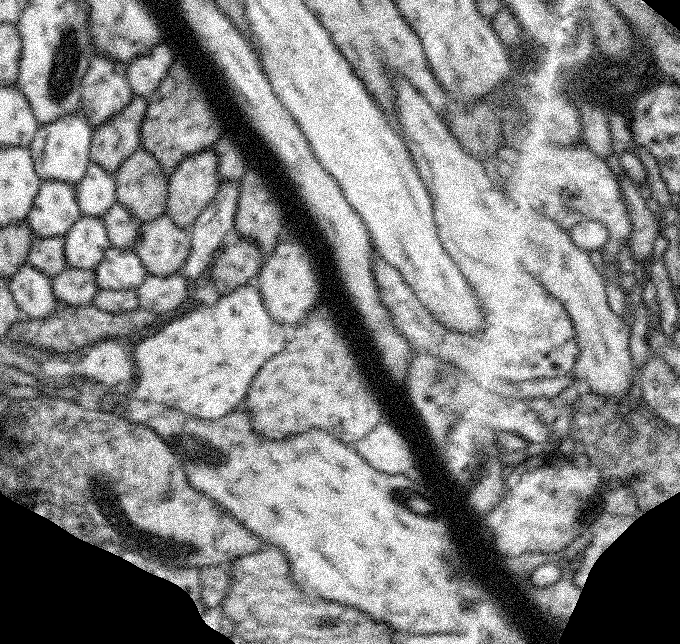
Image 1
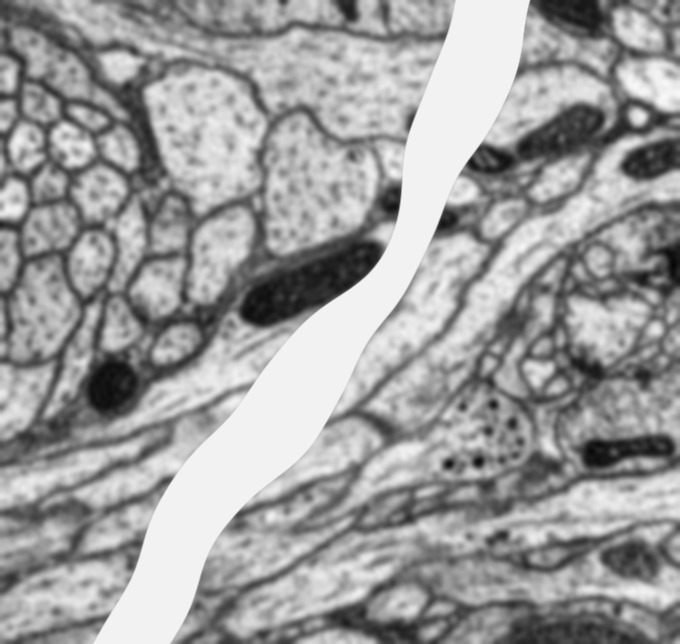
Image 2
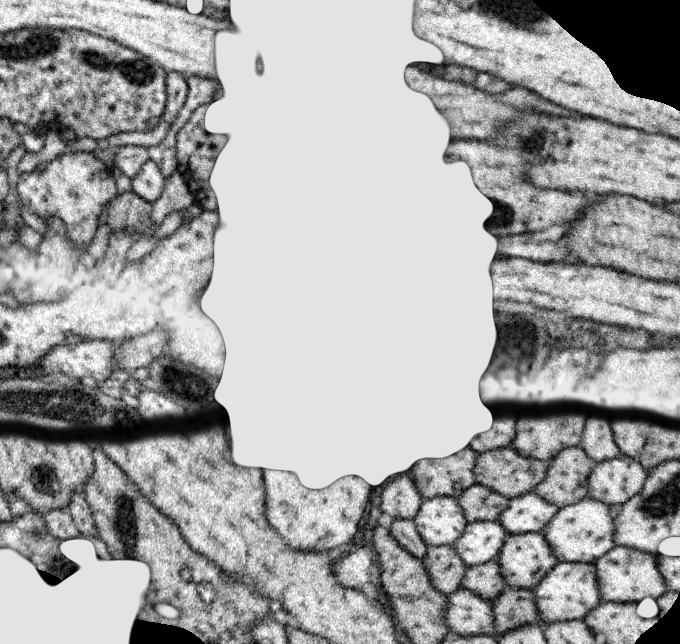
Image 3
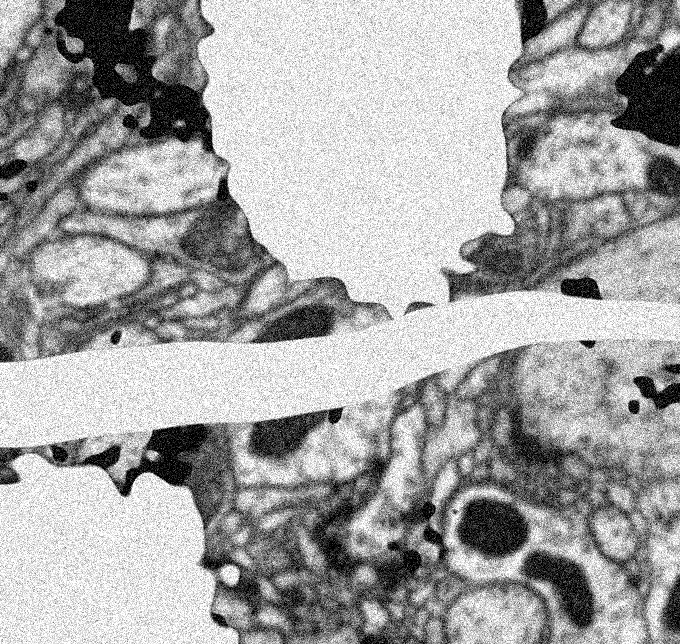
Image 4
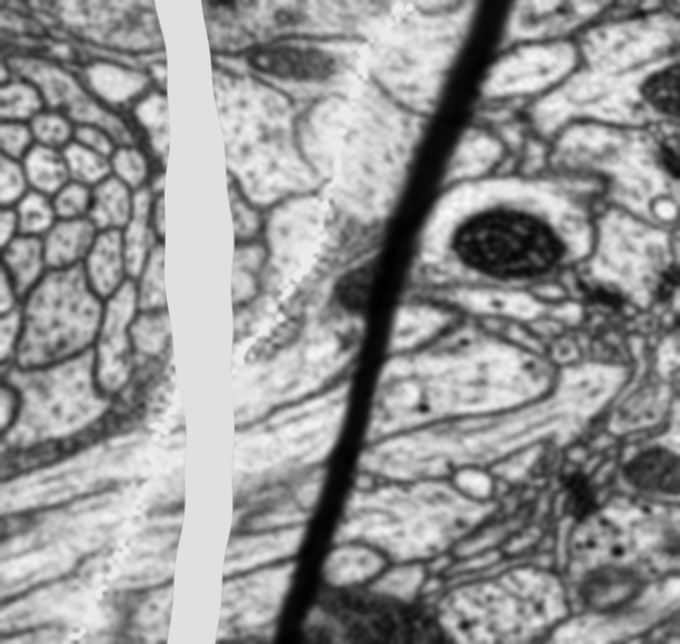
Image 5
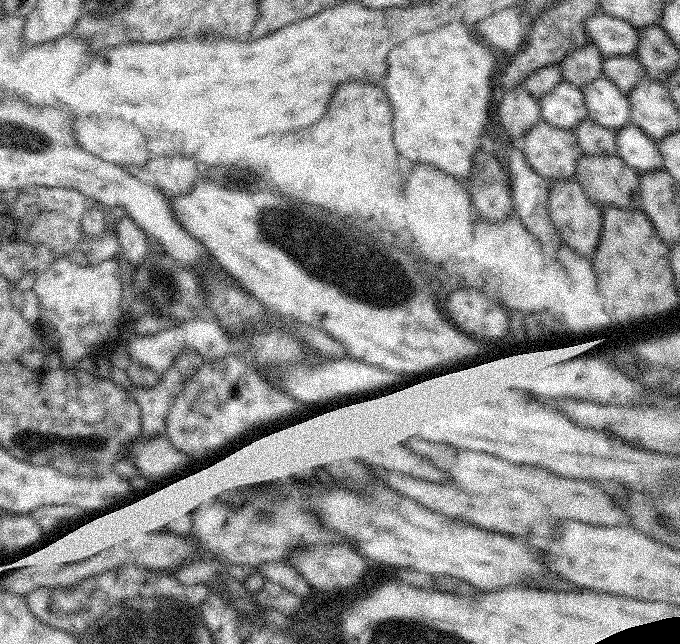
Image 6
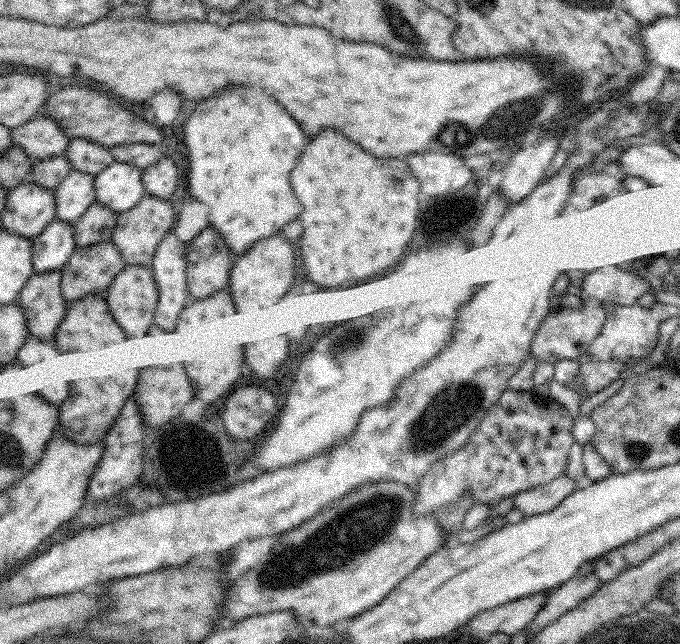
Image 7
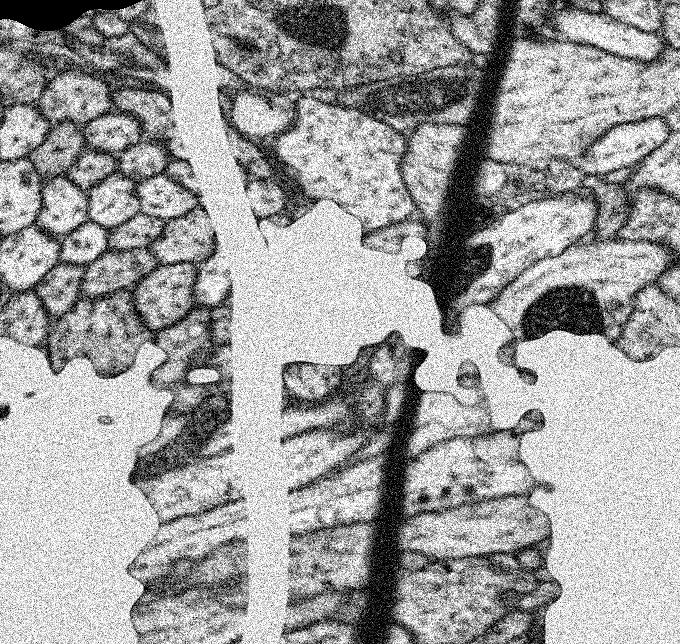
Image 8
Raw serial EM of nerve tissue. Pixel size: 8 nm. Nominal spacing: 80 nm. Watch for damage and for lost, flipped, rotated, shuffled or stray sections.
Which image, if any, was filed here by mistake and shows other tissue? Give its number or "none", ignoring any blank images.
4

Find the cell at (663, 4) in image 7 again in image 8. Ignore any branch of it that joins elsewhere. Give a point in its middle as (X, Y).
(626, 0)

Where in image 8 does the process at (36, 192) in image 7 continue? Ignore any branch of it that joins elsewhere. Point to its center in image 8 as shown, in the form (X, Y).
(66, 210)

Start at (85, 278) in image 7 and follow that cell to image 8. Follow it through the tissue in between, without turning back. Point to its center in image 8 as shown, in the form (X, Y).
(119, 270)

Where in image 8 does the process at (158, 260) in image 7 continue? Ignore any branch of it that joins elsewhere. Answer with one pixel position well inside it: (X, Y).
(219, 278)

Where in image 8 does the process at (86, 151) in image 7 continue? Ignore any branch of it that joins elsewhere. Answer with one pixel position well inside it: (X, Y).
(148, 158)

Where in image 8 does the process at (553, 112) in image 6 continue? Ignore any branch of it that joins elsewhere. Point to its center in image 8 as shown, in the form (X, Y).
(163, 196)

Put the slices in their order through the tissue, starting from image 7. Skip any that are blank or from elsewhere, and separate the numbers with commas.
7, 3, 2, 6, 1, 5, 8

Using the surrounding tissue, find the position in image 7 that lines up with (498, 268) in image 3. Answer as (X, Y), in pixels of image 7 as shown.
(240, 527)

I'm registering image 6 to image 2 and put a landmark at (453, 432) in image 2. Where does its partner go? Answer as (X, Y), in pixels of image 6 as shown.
(254, 414)

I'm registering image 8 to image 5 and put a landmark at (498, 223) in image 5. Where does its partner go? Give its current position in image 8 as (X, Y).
(558, 302)

